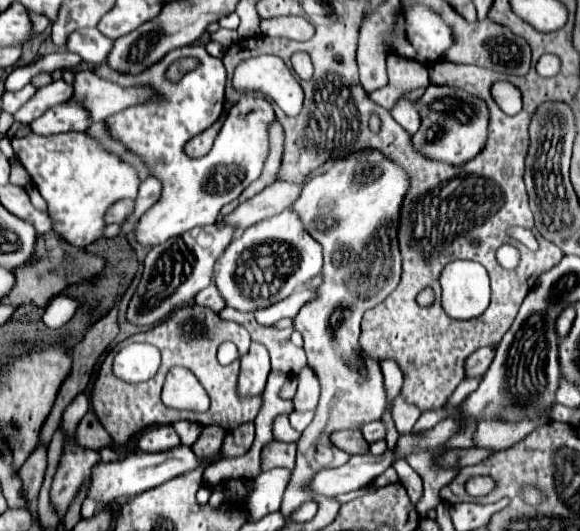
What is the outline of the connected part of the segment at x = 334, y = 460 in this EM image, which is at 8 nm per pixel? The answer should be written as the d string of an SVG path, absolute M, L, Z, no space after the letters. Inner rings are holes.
M361 150L349 154L347 158L335 160L335 164L331 164L331 168L327 168L321 178L311 180L311 184L303 190L299 202L293 204L293 210L303 218L303 224L307 224L309 234L323 246L323 256L325 256L325 264L323 264L325 282L317 290L319 296L317 300L303 306L293 320L293 328L303 334L305 340L303 348L307 352L307 362L315 370L321 382L321 398L315 418L311 426L307 426L307 430L303 432L301 440L297 442L297 458L303 458L303 462L311 466L311 472L319 472L323 468L337 468L349 462L349 454L337 450L329 442L329 434L333 430L361 429L371 420L383 418L385 410L391 410L395 428L403 434L411 430L411 426L421 416L421 410L415 404L405 402L401 392L389 402L379 362L375 362L375 358L369 358L359 348L359 332L361 332L359 324L363 312L383 302L397 288L401 278L401 252L399 252L397 232L401 220L401 206L409 188L411 188L411 180L399 164L389 160L379 150Z

